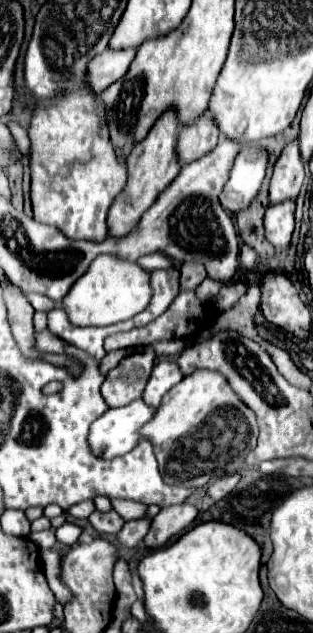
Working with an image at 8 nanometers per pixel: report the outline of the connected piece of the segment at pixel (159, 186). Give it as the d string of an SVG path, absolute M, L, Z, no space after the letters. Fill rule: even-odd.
M169 108L167 112L157 118L153 128L149 130L147 138L143 142L137 142L133 146L131 154L127 156L127 186L121 196L113 202L113 208L109 210L109 234L111 236L125 236L129 234L139 218L145 214L145 210L151 208L151 204L157 200L159 192L163 192L173 178L179 174L179 160L177 160L177 134L179 134L179 116L175 108Z

